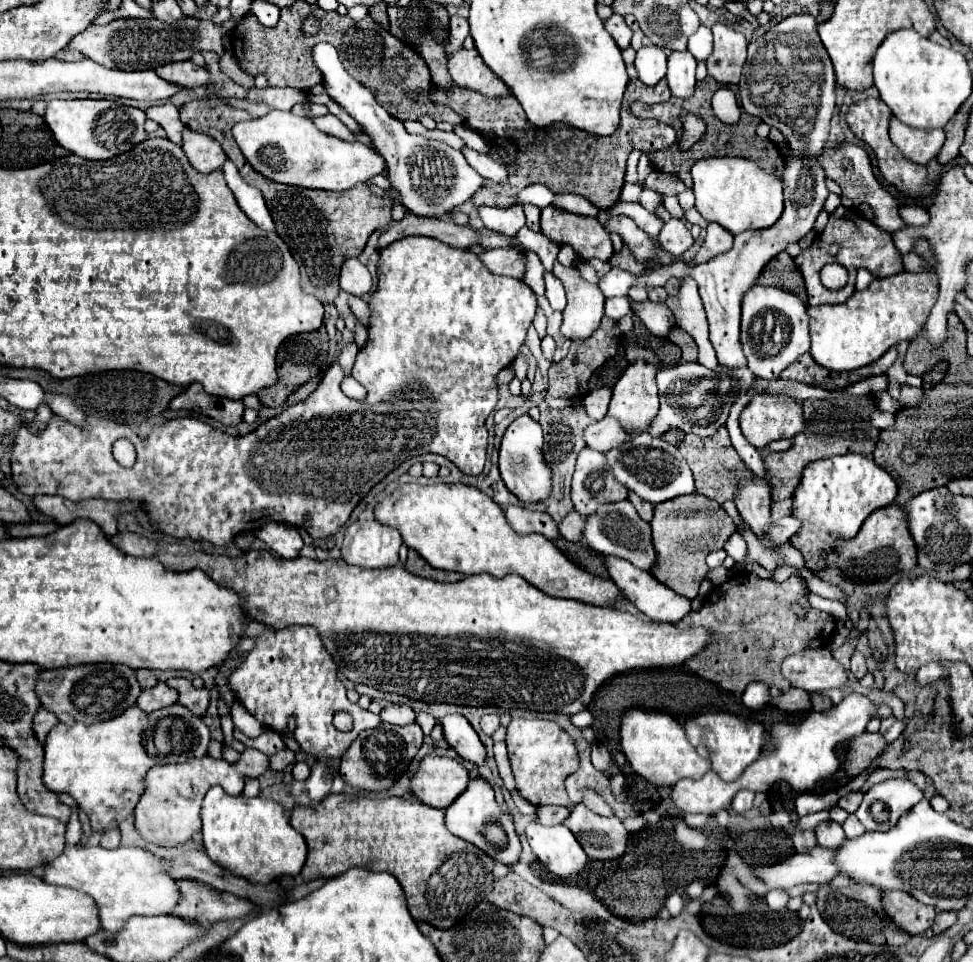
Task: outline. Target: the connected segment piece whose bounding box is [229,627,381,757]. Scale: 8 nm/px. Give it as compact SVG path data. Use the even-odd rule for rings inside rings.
M267 627L267 631L257 639L255 649L233 671L233 675L229 679L229 685L235 691L237 699L249 709L249 713L255 715L269 729L273 729L277 733L285 733L287 731L287 719L293 717L295 723L297 723L295 739L299 741L301 749L305 753L311 753L311 755L341 757L361 731L373 729L381 723L379 715L369 713L369 711L361 709L359 705L355 705L347 699L347 691L345 691L343 683L337 679L337 665L333 663L333 659L325 651L319 633L313 627L287 627L285 631L273 631L273 629ZM337 711L347 711L347 713L353 715L355 725L349 733L341 733L333 727L333 715Z

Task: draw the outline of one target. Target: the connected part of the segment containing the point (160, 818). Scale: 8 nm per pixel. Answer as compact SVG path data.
M247 753L247 759L239 759L237 763L227 763L225 759L205 755L203 759L189 759L185 763L149 769L145 779L147 789L135 805L135 829L145 841L155 845L177 847L187 843L199 831L199 809L209 787L223 785L229 795L241 795L245 777L257 779L261 775L261 759L257 757L263 757L263 771L267 771L267 759L261 753Z

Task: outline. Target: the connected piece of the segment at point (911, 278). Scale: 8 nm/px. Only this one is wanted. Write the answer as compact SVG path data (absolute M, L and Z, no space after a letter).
M901 271L883 279L875 277L865 291L855 291L845 303L809 307L811 355L819 365L831 371L853 371L865 367L899 341L911 341L925 325L937 297L935 273Z

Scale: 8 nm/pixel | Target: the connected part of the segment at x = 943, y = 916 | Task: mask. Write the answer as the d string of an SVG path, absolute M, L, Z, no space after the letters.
M941 911L941 913L937 913L935 923L933 923L933 933L935 933L935 935L943 933L943 931L949 929L955 921L957 921L957 913L955 913L955 911Z

